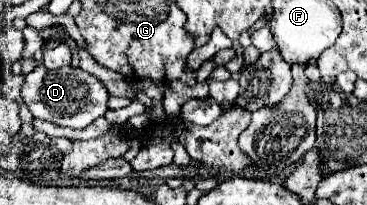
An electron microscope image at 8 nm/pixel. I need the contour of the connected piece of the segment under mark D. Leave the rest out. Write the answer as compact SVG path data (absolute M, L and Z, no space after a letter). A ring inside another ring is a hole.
M37 65L31 73L25 75L21 95L35 119L51 121L55 125L71 127L71 129L85 129L87 125L93 123L93 119L103 117L109 111L109 105L107 105L109 93L105 85L91 73L71 65L59 67L55 71L49 71L43 65Z

